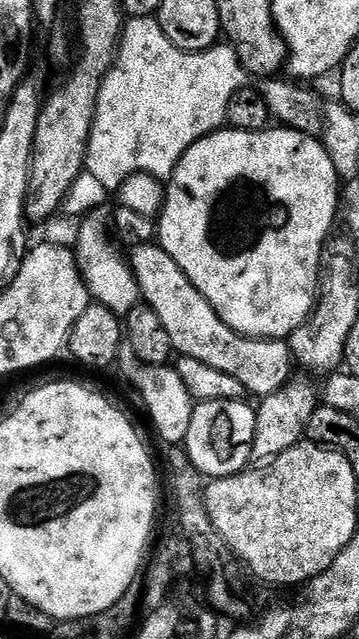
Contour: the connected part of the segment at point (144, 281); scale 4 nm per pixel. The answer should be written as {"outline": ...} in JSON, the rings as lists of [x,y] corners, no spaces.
{"outline":[[[159,243],[138,245],[133,250],[132,256],[130,255],[130,267],[140,287],[143,303],[152,308],[154,314],[158,314],[158,322],[162,322],[162,330],[166,330],[173,349],[180,356],[197,359],[198,362],[204,363],[216,371],[221,371],[230,378],[237,379],[249,391],[268,392],[275,387],[276,378],[285,370],[287,362],[290,362],[289,345],[283,339],[282,341],[264,340],[268,338],[261,338],[256,334],[235,332],[233,328],[226,326],[226,322],[222,322],[222,318],[214,310],[214,306],[210,306],[210,302],[206,302],[206,298],[202,298],[200,291],[192,285],[190,278],[186,278],[186,274],[178,266],[178,262],[174,262],[174,258],[170,258],[170,254],[166,254]]]}

